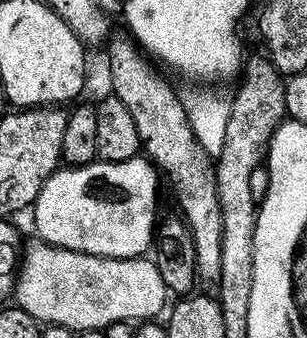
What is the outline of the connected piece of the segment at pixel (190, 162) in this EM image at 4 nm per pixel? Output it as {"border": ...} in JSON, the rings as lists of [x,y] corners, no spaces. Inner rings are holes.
{"border":[[[128,42],[108,44],[109,75],[113,78],[112,94],[123,101],[123,105],[127,105],[135,121],[135,129],[139,132],[141,151],[160,168],[164,178],[166,175],[173,182],[177,203],[185,210],[183,219],[193,237],[198,276],[202,280],[216,281],[221,276],[223,261],[223,221],[217,196],[217,173],[210,152],[199,145],[191,129],[186,104],[181,104],[176,89],[153,72],[152,65],[148,63],[150,60],[136,42]]]}

